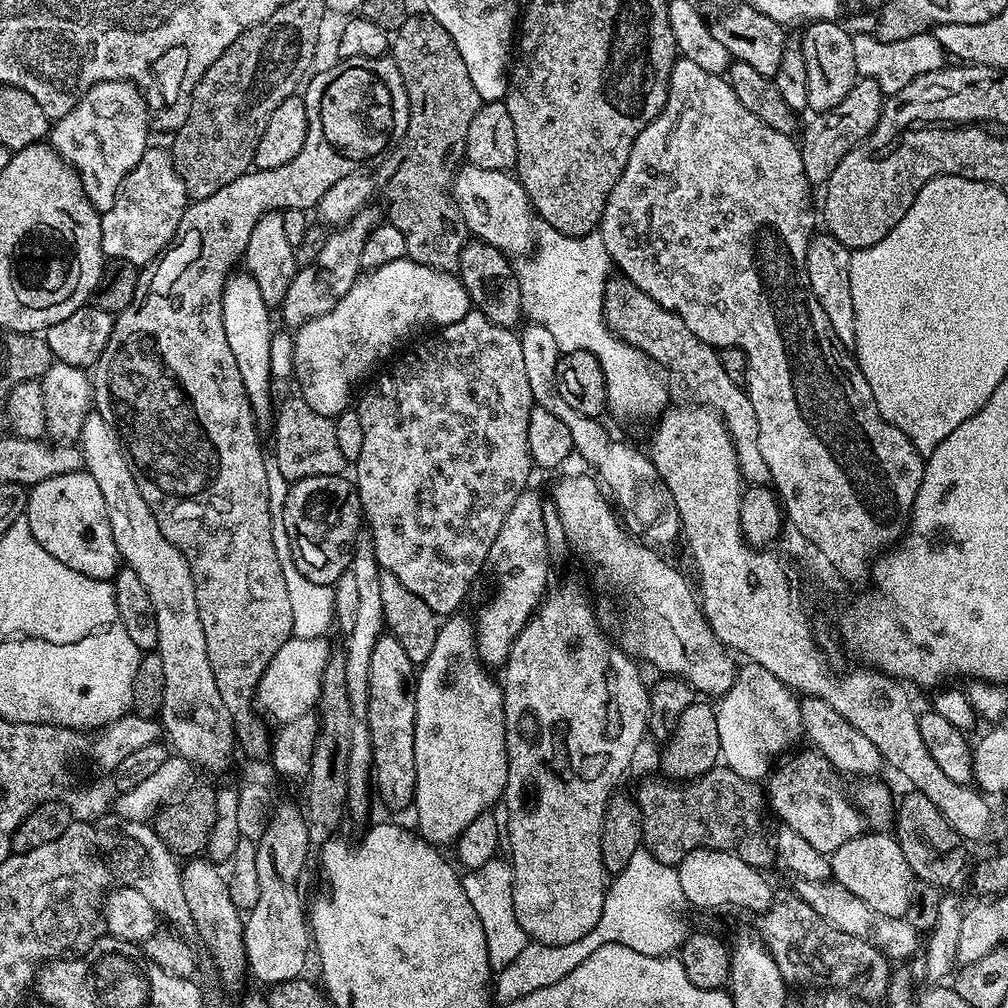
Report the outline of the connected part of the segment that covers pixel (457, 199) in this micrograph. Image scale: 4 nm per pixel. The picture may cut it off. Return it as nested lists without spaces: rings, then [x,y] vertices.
[[[465,163],[455,177],[450,195],[465,229],[471,235],[473,232],[480,239],[477,241],[487,247],[501,248],[505,254],[513,254],[523,253],[533,243],[534,209],[526,190],[511,171],[482,170],[482,166]]]

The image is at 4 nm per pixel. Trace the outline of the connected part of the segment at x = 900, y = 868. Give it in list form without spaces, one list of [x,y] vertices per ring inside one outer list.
[[[884,830],[865,831],[843,842],[830,859],[836,883],[846,886],[850,894],[858,894],[858,898],[862,898],[870,910],[878,910],[878,914],[887,916],[904,917],[914,875],[895,835]]]

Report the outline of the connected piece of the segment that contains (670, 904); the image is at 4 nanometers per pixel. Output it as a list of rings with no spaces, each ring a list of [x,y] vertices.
[[[639,850],[633,854],[621,872],[611,877],[604,893],[602,918],[598,918],[598,926],[590,930],[578,942],[570,942],[562,946],[537,944],[529,942],[522,954],[510,962],[510,966],[499,969],[494,976],[494,996],[507,1006],[526,994],[534,994],[534,990],[542,990],[546,986],[554,986],[554,982],[562,982],[570,970],[582,966],[594,950],[603,944],[621,944],[630,946],[630,950],[638,950],[638,954],[666,956],[675,953],[684,941],[686,927],[676,913],[676,907],[683,905],[685,899],[682,886],[679,885],[679,874],[671,864],[663,864],[658,857],[647,850]]]

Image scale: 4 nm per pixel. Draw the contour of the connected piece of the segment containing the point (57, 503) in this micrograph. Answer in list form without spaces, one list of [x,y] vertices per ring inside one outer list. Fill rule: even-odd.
[[[87,470],[51,476],[46,482],[31,485],[29,492],[26,519],[38,543],[66,566],[95,580],[111,581],[122,567],[120,551],[110,530],[110,518],[106,518],[102,490]]]

